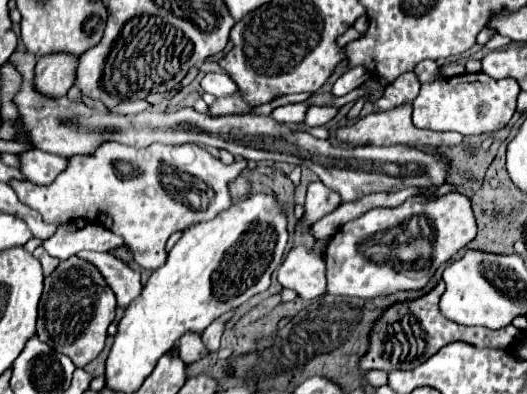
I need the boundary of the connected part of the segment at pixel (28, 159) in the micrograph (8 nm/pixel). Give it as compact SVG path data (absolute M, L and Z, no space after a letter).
M37 148L21 152L21 154L17 154L17 158L19 158L21 174L33 184L49 184L49 182L53 182L55 176L67 164L67 158L57 156L57 154L49 154L49 152L41 152Z

